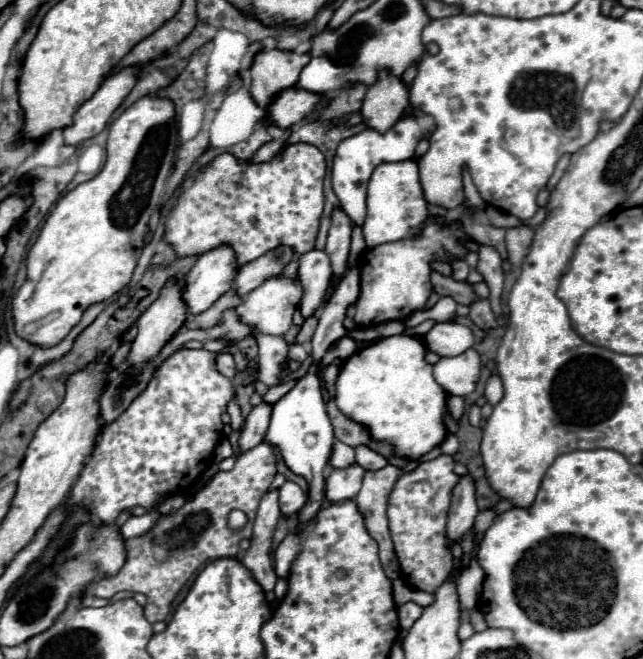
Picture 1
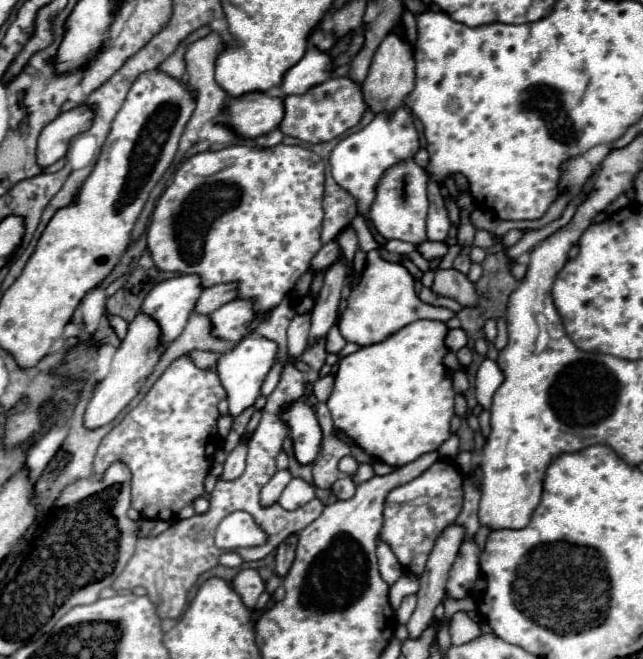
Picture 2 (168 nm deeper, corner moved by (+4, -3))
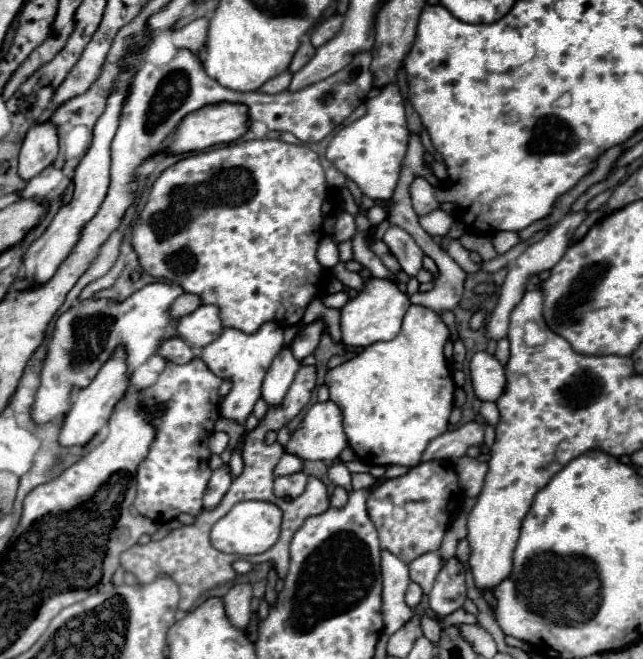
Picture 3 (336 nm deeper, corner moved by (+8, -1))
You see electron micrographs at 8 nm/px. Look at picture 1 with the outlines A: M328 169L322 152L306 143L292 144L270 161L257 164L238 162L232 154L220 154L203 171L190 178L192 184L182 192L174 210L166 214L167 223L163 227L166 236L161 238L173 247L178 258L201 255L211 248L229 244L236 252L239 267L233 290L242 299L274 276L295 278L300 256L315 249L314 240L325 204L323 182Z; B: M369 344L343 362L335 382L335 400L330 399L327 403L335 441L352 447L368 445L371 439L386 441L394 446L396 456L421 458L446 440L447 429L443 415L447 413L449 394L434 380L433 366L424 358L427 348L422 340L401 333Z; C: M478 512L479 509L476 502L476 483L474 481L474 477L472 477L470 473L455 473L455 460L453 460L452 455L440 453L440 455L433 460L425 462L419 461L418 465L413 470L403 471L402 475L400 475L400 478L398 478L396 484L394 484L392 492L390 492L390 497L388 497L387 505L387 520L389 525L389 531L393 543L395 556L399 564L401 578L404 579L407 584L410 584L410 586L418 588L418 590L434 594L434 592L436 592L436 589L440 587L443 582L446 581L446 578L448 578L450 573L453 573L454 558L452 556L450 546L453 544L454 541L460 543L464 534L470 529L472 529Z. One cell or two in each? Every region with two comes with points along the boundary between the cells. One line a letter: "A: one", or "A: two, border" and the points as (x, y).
A: two, border (239, 267), (277, 245), (286, 244), (293, 249), (293, 255), (283, 268), (281, 274)
B: two, border (335, 400), (336, 406), (347, 417), (361, 423), (369, 431), (371, 438)
C: two, border (459, 474), (457, 482), (451, 489), (450, 505), (446, 517), (445, 533), (450, 545)

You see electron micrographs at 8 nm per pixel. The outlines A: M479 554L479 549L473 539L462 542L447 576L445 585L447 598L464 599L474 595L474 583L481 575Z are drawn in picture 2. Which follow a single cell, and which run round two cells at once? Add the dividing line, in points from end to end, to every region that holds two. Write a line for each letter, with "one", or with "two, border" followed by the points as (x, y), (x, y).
A: one

